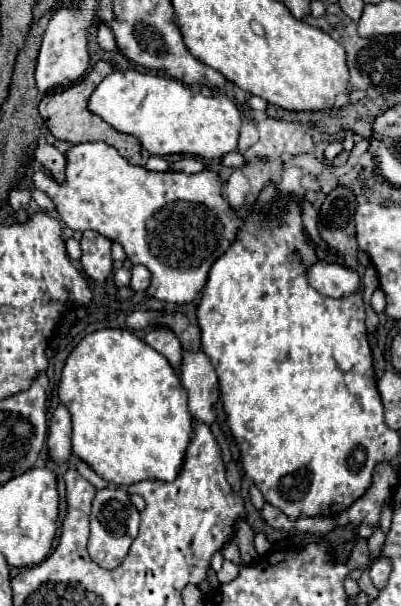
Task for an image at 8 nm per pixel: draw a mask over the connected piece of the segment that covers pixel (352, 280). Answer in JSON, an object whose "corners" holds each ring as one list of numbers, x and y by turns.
{"corners":[[317,263,309,269,307,275,311,287,315,287,321,295,343,299,353,293,359,293,359,275,357,271,341,265,341,263]]}

